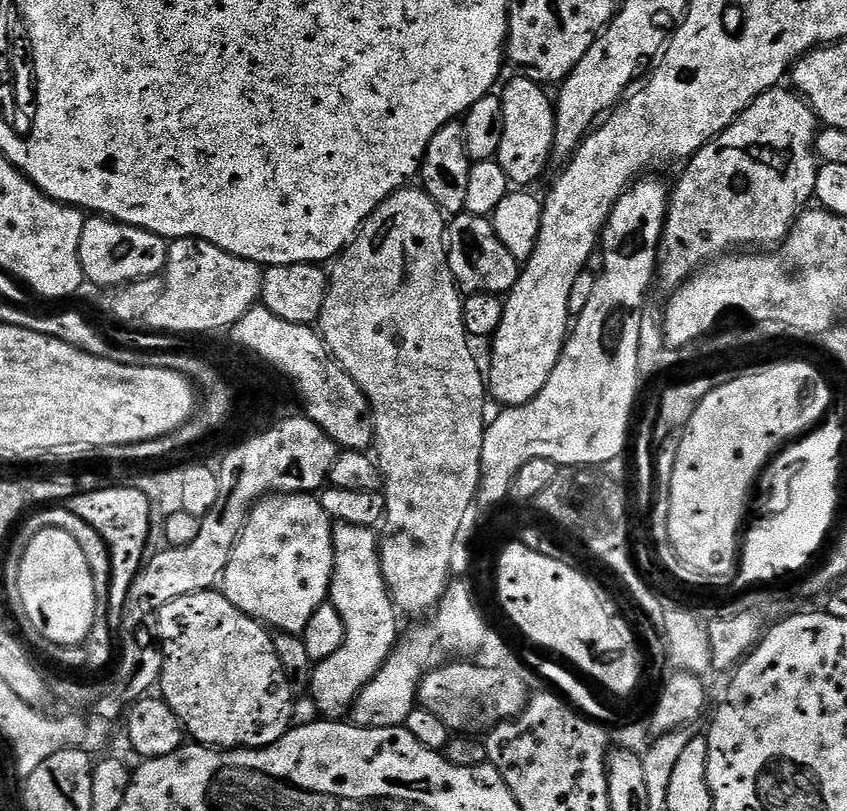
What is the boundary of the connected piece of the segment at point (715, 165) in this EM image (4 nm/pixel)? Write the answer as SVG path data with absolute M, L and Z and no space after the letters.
M777 86L769 92L763 92L761 96L748 109L740 115L730 127L715 138L706 146L698 149L694 155L683 165L684 173L680 176L676 188L671 189L668 201L668 216L664 219L664 233L660 239L660 250L658 256L658 284L667 290L675 290L688 279L694 272L699 272L701 268L719 260L721 256L731 253L733 250L748 250L751 244L768 244L764 246L776 246L784 241L788 236L788 231L796 223L800 213L809 207L810 201L816 194L816 179L820 164L816 155L816 134L818 131L818 121L812 107L799 92L788 86Z

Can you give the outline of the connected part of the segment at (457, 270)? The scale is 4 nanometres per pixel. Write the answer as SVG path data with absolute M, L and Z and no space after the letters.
M469 212L451 217L446 224L446 247L448 265L461 293L485 292L500 296L511 292L518 282L522 271L521 261L516 260L506 246L502 246L489 217L475 216Z

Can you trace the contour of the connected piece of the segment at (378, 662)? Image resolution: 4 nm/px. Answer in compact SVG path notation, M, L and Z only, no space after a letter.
M336 524L332 530L334 570L330 602L342 616L344 641L330 658L319 661L312 672L312 696L321 717L340 718L353 707L360 691L378 674L398 643L396 616L398 609L392 602L380 569L380 546L373 529L349 524Z

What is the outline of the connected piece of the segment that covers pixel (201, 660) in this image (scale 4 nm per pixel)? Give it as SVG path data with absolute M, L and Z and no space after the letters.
M220 590L191 592L166 602L158 613L158 647L164 658L158 681L159 695L178 714L185 733L195 743L217 750L265 748L278 742L293 727L292 688L276 653L273 633L231 604Z

